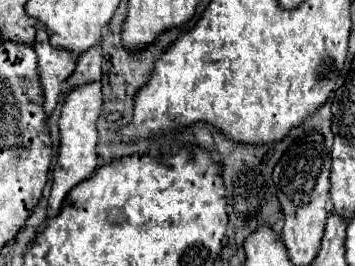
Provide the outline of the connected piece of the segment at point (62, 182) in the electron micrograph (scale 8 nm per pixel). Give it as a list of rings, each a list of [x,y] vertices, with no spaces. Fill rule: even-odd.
[[[101,82],[95,84],[83,84],[81,88],[73,88],[63,104],[61,118],[59,118],[59,130],[61,130],[61,142],[59,142],[59,154],[57,154],[57,166],[53,170],[53,188],[49,196],[49,212],[57,214],[61,208],[61,202],[65,194],[79,184],[81,180],[89,178],[91,172],[97,168],[97,120],[103,112],[103,96],[101,96]]]

